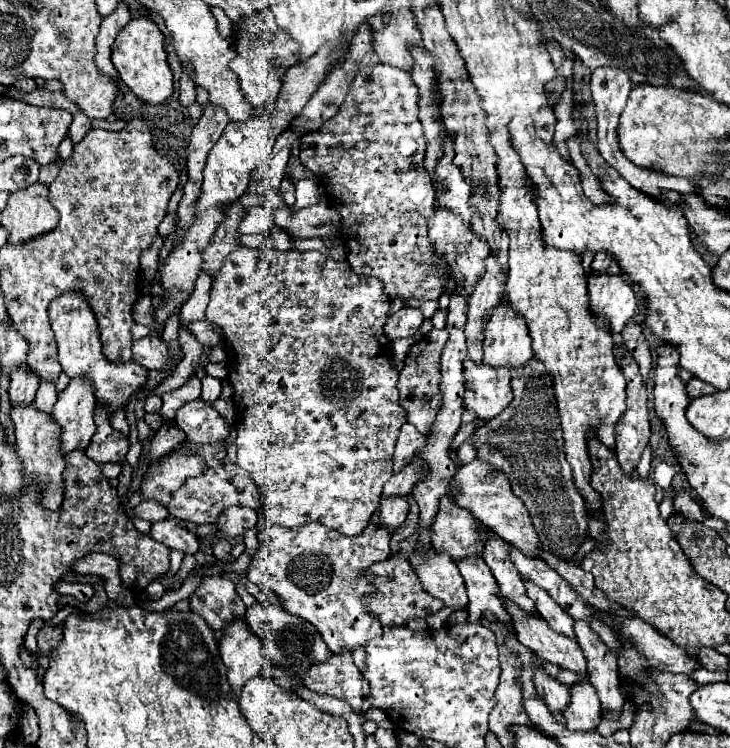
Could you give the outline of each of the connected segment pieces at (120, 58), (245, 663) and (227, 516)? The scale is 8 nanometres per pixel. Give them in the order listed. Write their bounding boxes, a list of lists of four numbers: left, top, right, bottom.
[[112,19,174,105],[220,621,268,689],[216,505,258,537]]

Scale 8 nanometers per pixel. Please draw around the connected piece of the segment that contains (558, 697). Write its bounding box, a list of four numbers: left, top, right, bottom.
[534,659,570,713]

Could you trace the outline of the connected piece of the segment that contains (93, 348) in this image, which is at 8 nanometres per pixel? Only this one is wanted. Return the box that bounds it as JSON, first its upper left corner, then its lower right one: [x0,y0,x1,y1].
[48,293,146,415]

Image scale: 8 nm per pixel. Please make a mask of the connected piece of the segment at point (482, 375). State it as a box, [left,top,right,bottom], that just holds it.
[464,361,514,421]

